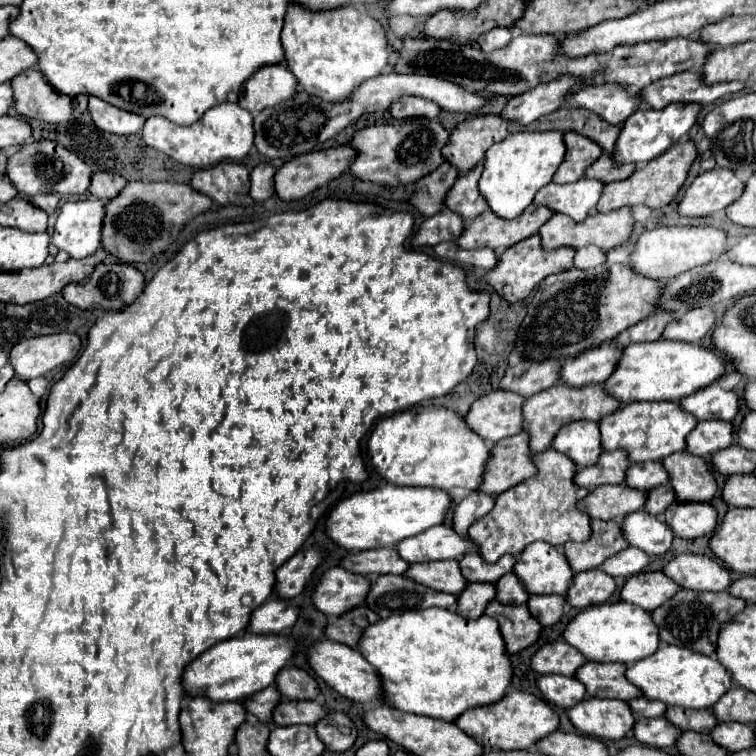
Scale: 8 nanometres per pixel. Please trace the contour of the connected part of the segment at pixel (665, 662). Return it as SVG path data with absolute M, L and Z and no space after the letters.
M676 645L660 647L656 655L630 665L626 675L628 681L640 687L648 699L658 699L670 707L678 705L686 709L710 709L732 687L732 675L724 665L720 665L720 661Z

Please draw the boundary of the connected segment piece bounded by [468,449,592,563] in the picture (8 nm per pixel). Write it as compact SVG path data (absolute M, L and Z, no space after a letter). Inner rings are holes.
M554 449L534 455L534 463L538 467L538 475L500 493L494 509L476 519L468 529L468 537L478 543L480 555L488 563L494 563L504 553L520 555L524 547L534 541L546 541L560 547L568 541L588 541L592 535L590 517L576 507L576 503L590 493L574 483L578 465Z

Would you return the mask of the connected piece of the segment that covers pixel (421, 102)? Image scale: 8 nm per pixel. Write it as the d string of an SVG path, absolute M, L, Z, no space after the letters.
M408 97L408 99L398 99L392 107L390 113L396 119L404 119L404 117L428 117L434 119L440 115L440 107L434 101L428 99L420 99L420 97Z

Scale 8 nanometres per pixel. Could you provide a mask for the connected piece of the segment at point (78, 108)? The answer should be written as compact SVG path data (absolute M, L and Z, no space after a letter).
M28 69L12 79L16 95L16 111L26 119L40 119L46 123L62 123L80 117L88 107L88 95L66 97L50 87L38 69Z

